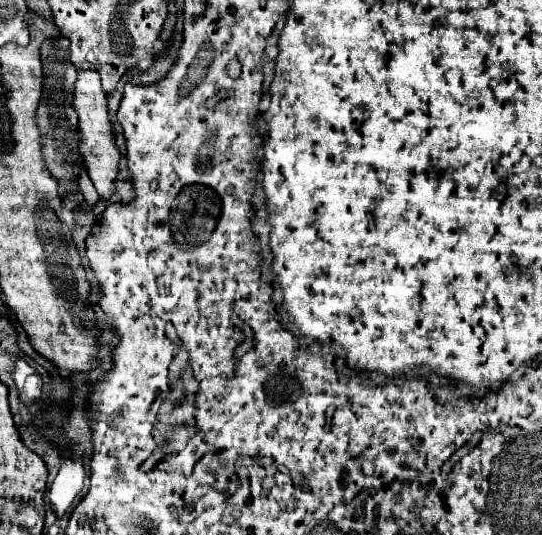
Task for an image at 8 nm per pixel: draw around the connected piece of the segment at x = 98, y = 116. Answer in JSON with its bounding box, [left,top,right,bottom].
[73,71,119,201]

